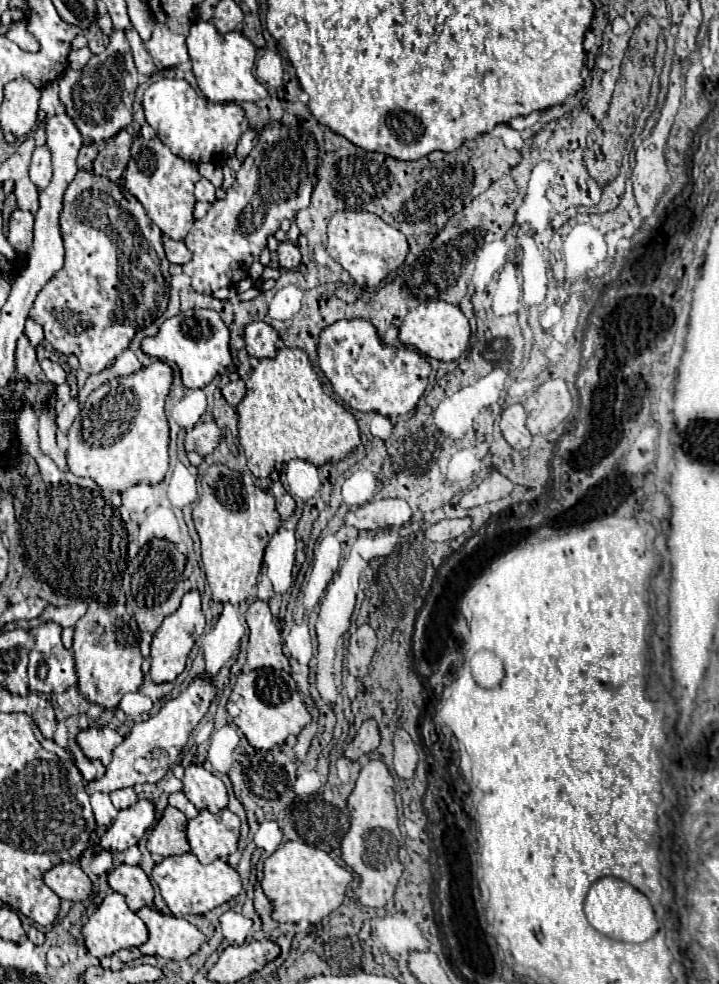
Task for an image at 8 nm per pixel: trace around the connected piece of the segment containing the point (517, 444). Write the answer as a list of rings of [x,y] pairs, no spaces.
[[[513,404],[503,410],[501,416],[501,432],[503,438],[515,448],[515,450],[525,450],[531,444],[531,434],[525,428],[525,418],[527,412],[521,404]]]

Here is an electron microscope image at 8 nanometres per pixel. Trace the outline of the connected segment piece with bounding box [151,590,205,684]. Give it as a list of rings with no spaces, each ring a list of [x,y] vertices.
[[[191,590],[183,596],[179,610],[175,614],[167,616],[163,620],[161,628],[157,630],[157,634],[153,636],[153,642],[151,642],[151,680],[155,684],[173,682],[183,672],[187,656],[195,644],[195,636],[201,636],[203,628],[205,628],[205,616],[201,612],[201,596],[199,596],[199,592]]]

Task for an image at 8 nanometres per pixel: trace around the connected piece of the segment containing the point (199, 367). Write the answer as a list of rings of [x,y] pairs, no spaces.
[[[187,310],[167,318],[155,336],[147,336],[141,342],[141,348],[151,358],[175,364],[181,372],[181,382],[187,388],[205,388],[231,364],[229,330],[215,310]]]

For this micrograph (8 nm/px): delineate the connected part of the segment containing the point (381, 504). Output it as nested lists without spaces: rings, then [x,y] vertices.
[[[401,498],[371,500],[357,510],[349,510],[345,524],[357,530],[377,530],[389,526],[403,526],[411,520],[411,508]]]

